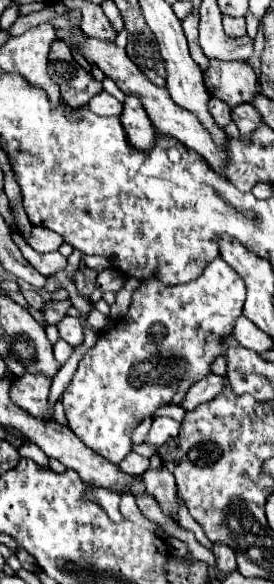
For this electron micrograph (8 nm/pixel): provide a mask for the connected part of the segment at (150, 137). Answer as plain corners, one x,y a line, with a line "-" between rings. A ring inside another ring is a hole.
134,96
126,98
124,110
120,114
120,122
122,122
122,128
126,132
126,140
134,150
148,152
154,148
158,132
152,126
152,122
148,120
146,110
142,108
138,98
134,98

